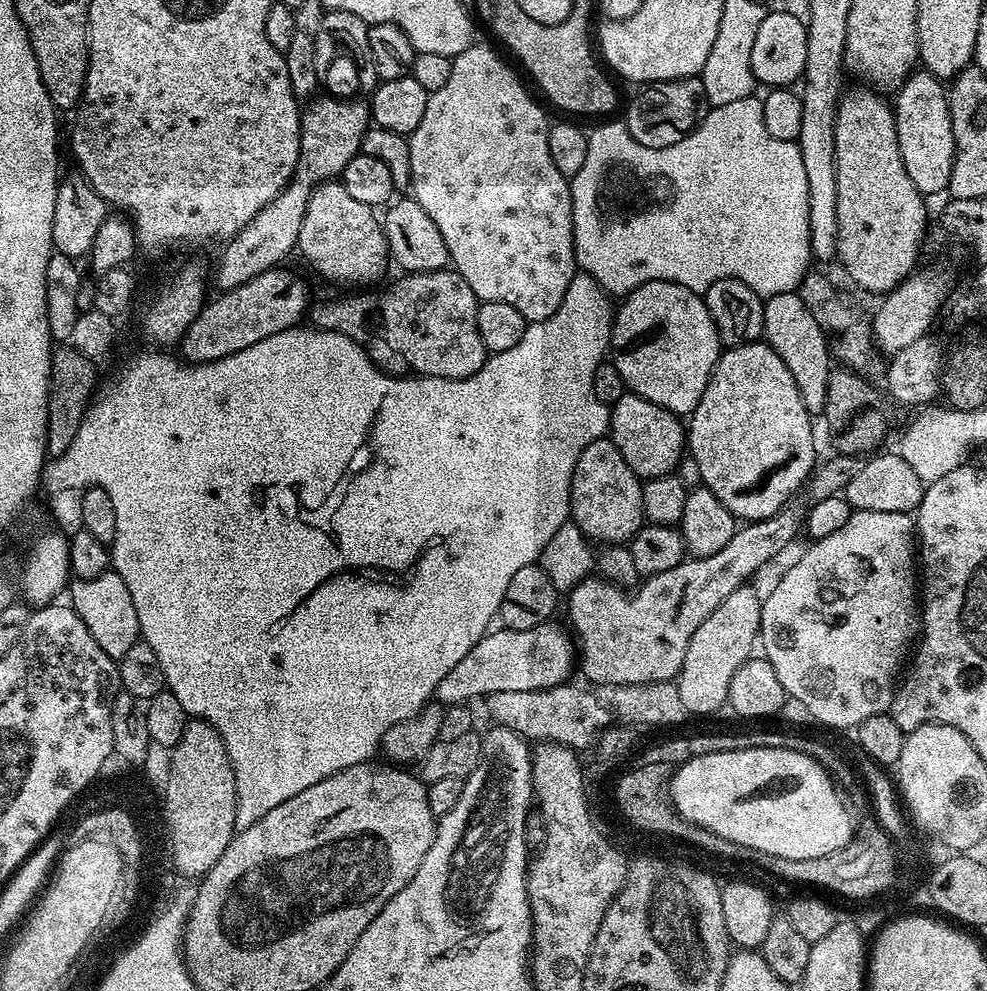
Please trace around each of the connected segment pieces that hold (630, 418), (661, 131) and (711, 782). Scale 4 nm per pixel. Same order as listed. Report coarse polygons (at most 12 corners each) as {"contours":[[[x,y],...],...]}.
{"contours":[[[635,394],[610,408],[610,438],[641,478],[677,471],[681,417]],[[700,76],[660,78],[628,104],[642,146],[682,142],[706,118]],[[723,750],[671,773],[689,824],[741,850],[822,858],[854,835],[825,765]]]}

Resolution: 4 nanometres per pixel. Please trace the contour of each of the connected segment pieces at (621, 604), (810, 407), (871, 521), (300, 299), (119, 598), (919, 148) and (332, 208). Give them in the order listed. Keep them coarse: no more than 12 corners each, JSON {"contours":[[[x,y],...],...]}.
{"contours":[[[806,504],[625,590],[566,596],[579,671],[675,681],[694,630],[801,535]],[[797,291],[764,300],[763,339],[823,413],[830,340]],[[858,512],[760,605],[828,728],[887,713],[922,628],[918,529]],[[280,266],[211,297],[181,338],[218,362],[297,327],[308,288]],[[115,570],[73,579],[70,607],[119,662],[141,639]],[[913,71],[895,93],[898,150],[925,198],[956,153],[945,85]],[[318,184],[299,255],[336,284],[372,284],[390,264],[373,209]]]}

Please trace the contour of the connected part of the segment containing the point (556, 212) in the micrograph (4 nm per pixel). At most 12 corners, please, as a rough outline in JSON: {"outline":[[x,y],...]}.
{"outline":[[488,44],[408,136],[410,196],[477,301],[578,274],[549,117]]}

